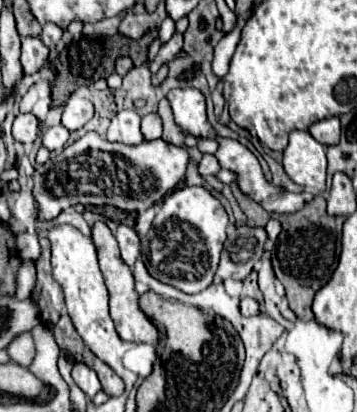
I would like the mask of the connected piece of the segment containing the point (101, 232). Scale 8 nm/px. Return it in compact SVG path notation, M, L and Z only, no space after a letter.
M97 221L93 225L93 243L97 247L97 255L99 255L99 265L105 277L105 285L109 289L109 307L111 307L111 319L115 323L115 329L119 333L119 337L123 341L139 341L139 343L149 343L149 345L157 345L159 343L159 331L157 327L147 319L147 315L141 311L139 307L139 295L135 291L135 281L133 281L133 273L131 267L127 263L123 263L121 255L119 255L119 245L117 239L113 237L113 233L109 231L109 227L103 221Z

